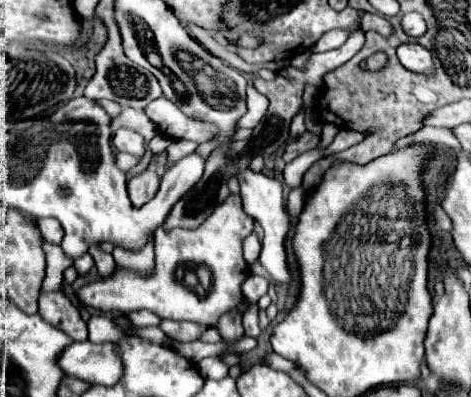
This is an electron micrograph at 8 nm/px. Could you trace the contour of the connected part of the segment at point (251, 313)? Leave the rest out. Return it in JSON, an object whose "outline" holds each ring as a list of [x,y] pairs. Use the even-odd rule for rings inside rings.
{"outline":[[[253,304],[253,306],[249,306],[247,310],[245,310],[245,314],[243,314],[243,328],[245,328],[245,334],[247,336],[253,336],[253,338],[257,338],[259,334],[261,334],[261,328],[259,328],[259,322],[257,322],[257,304]]]}

